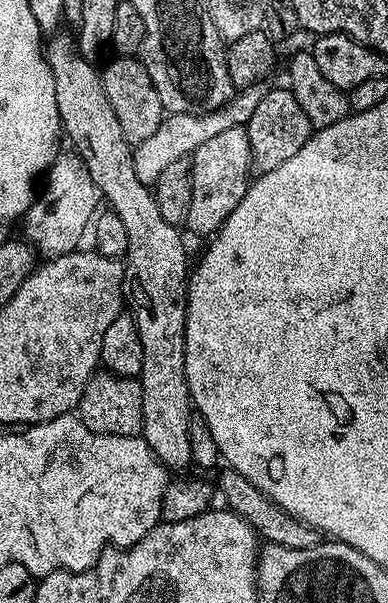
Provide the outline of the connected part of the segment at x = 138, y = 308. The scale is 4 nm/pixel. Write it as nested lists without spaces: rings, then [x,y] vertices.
[[[56,32],[49,38],[52,39],[49,42],[47,39],[46,57],[50,72],[54,76],[54,96],[58,96],[58,112],[63,133],[72,141],[71,149],[86,164],[86,172],[90,172],[94,184],[98,184],[101,199],[120,217],[122,225],[126,228],[126,294],[130,299],[130,313],[136,322],[138,336],[142,336],[142,372],[138,379],[142,388],[142,436],[165,468],[171,468],[173,471],[180,470],[183,466],[188,468],[192,466],[188,418],[194,413],[188,397],[188,381],[184,375],[184,325],[188,311],[190,262],[188,266],[188,254],[184,251],[183,240],[180,239],[181,231],[166,224],[162,212],[158,212],[155,193],[146,184],[142,184],[142,180],[138,180],[132,159],[133,143],[128,142],[126,136],[122,136],[118,116],[114,116],[114,108],[110,108],[110,100],[106,100],[101,71],[95,70],[92,67],[95,65],[82,57],[77,39],[71,33]]]

